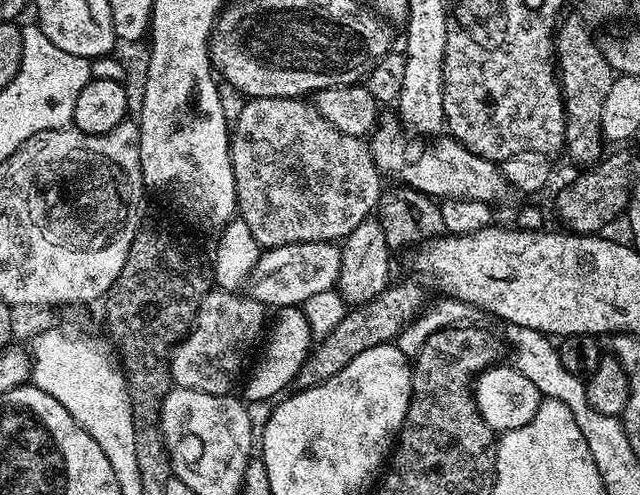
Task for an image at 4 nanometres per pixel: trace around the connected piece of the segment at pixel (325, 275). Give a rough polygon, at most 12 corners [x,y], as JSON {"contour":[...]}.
{"contour":[[337,242],[262,249],[247,293],[300,307],[334,289]]}

